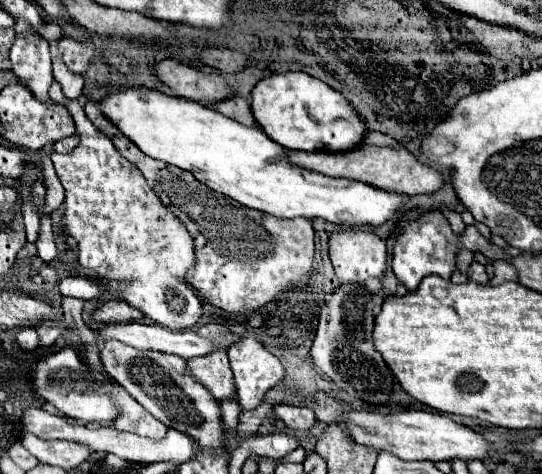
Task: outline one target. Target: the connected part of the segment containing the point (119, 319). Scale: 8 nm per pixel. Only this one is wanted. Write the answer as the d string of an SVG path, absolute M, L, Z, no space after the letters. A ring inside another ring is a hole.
M113 299L113 301L107 301L101 309L97 309L93 319L97 323L127 323L127 321L143 319L143 313L139 313L139 309L135 309L127 301Z

